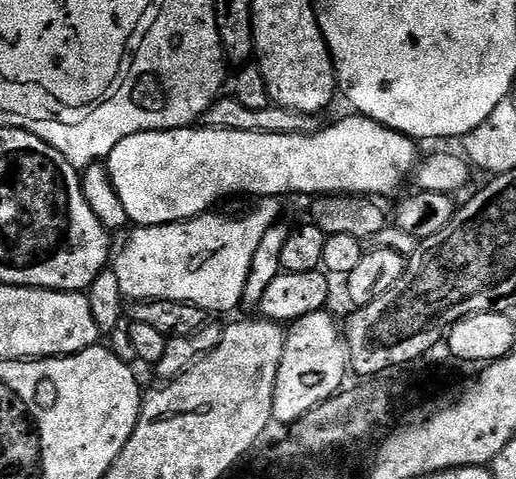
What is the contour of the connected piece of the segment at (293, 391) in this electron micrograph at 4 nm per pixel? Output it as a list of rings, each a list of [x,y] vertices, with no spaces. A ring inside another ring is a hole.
[[[326,308],[313,311],[309,315],[301,315],[301,319],[290,322],[285,351],[281,351],[281,367],[277,367],[277,383],[273,387],[272,418],[280,421],[284,427],[290,427],[300,421],[313,407],[325,403],[336,396],[344,388],[343,380],[349,374],[349,358],[347,356],[347,338],[344,330],[335,322],[335,317],[327,313]]]

